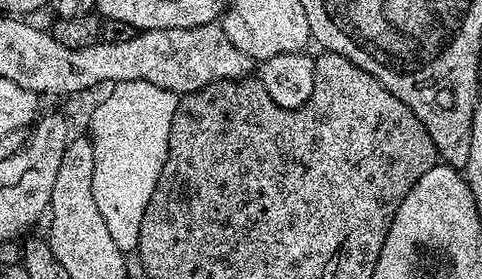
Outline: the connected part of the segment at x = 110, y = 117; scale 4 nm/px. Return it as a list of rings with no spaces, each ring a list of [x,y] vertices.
[[[142,80],[115,84],[106,92],[109,93],[90,114],[87,129],[95,154],[95,206],[99,206],[99,214],[103,214],[103,222],[107,222],[107,230],[113,236],[133,242],[167,158],[169,131],[179,96]]]

